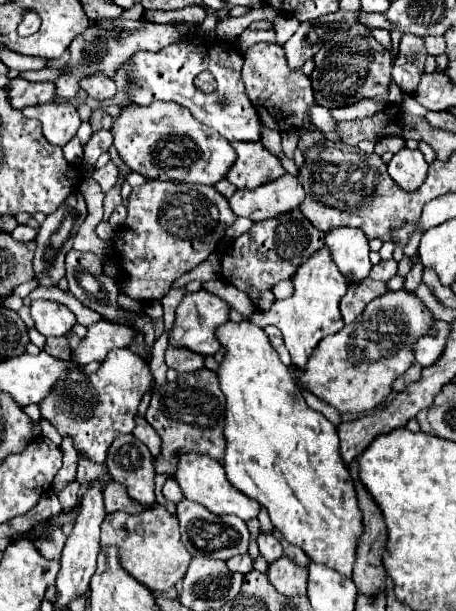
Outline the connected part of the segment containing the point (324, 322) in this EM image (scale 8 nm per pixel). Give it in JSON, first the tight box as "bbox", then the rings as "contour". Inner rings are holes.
{"bbox":[255,246,347,368],"contour":[[[327,246],[319,248],[309,260],[305,260],[291,280],[293,280],[293,296],[273,302],[273,308],[267,314],[255,316],[255,322],[261,328],[265,328],[267,324],[277,326],[285,338],[285,346],[293,358],[293,364],[297,368],[303,368],[309,354],[319,344],[319,340],[325,338],[327,334],[339,332],[345,326],[339,312],[339,302],[347,292],[347,282],[337,270]]]}

